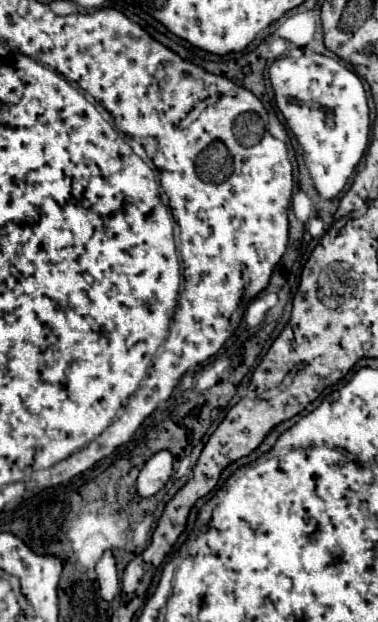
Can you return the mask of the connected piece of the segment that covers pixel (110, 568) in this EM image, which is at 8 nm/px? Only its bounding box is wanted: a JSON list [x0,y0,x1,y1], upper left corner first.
[96,553,118,601]

